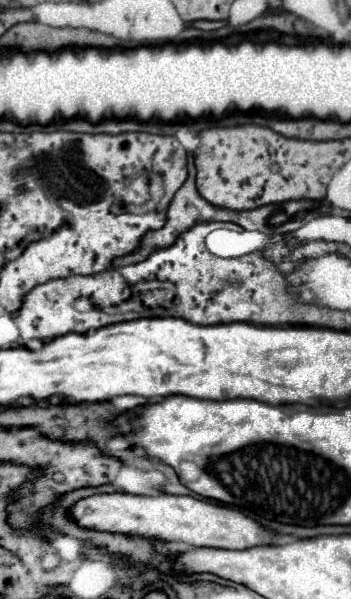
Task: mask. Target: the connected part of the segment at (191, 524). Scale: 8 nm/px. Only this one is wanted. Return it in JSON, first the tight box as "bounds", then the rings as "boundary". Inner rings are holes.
{"bounds":[68,493,276,549],"boundary":[[[98,493],[76,501],[68,509],[68,517],[74,519],[80,527],[92,531],[124,533],[132,537],[158,539],[170,543],[182,541],[192,547],[248,549],[254,545],[270,545],[270,539],[276,537],[274,531],[264,529],[238,509],[226,505],[214,505],[212,501],[202,501],[184,495],[166,495],[166,493],[160,493],[156,497],[130,495],[130,493]]]}

